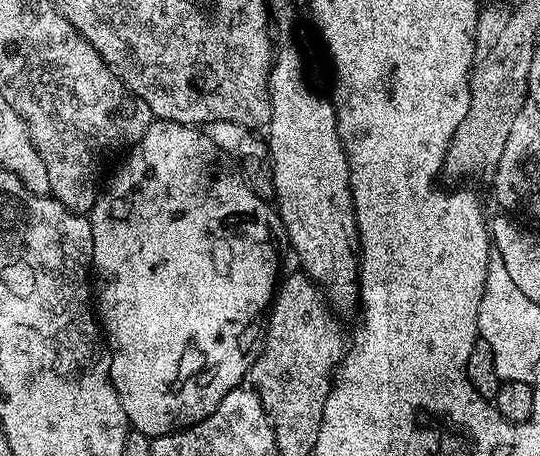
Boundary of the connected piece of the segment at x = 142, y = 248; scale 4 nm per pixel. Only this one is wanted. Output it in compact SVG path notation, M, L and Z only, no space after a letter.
M155 119L125 157L126 162L119 167L110 186L107 189L105 186L99 192L98 201L88 214L94 244L92 273L96 278L96 317L104 340L110 346L110 378L124 407L129 428L153 439L187 425L195 425L197 421L212 415L212 411L220 407L220 399L224 399L228 391L239 388L247 380L254 358L262 350L264 314L274 300L276 286L280 281L274 229L282 229L282 220L278 218L275 206L253 193L241 172L235 166L234 169L230 166L233 165L231 158L218 150L216 143L212 143L212 139L208 139L201 128Z

